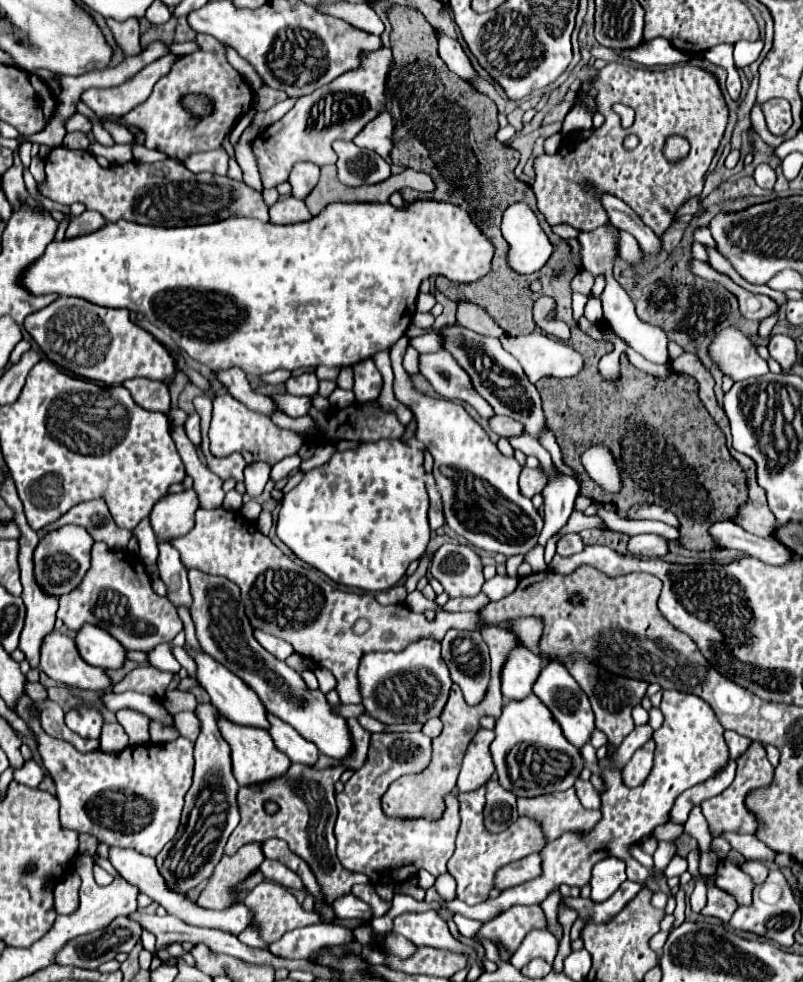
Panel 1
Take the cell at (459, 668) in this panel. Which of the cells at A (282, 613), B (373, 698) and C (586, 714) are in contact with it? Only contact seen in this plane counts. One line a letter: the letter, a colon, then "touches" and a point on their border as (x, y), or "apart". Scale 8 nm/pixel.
A: touches (458, 630)
B: touches (443, 659)
C: apart

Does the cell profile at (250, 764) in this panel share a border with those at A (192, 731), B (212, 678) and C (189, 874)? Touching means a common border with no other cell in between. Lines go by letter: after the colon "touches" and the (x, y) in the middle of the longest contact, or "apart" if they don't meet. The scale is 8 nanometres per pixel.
A: apart
B: touches (240, 724)
C: touches (229, 748)

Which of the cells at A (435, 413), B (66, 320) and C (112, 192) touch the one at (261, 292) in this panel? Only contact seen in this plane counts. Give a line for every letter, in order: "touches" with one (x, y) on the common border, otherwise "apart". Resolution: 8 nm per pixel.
A: touches (397, 341)
B: touches (95, 304)
C: touches (189, 225)

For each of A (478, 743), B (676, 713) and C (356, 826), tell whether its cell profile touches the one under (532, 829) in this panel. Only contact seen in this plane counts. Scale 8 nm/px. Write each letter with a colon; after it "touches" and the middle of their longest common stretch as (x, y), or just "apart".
A: touches (472, 790)
B: touches (470, 905)
C: touches (457, 832)

